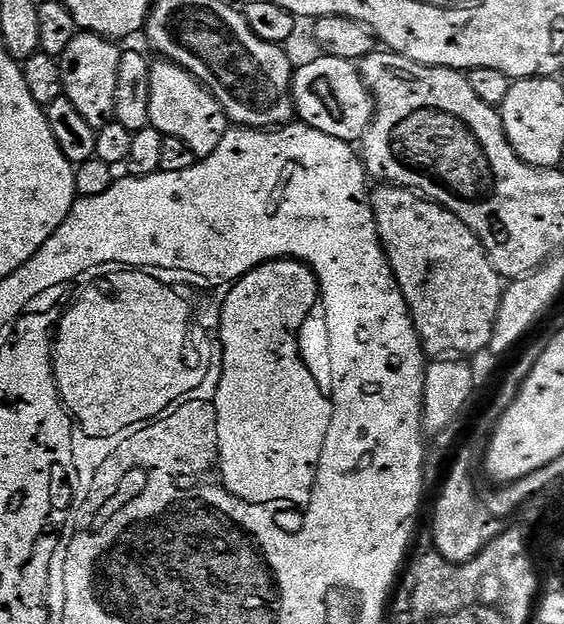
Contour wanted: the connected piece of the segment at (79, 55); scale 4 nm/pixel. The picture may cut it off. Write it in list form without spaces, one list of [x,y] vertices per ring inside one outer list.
[[[77,32],[59,57],[65,89],[63,97],[75,104],[79,116],[83,116],[83,120],[87,120],[95,131],[114,121],[115,84],[119,82],[119,60],[122,56],[117,46],[116,41],[103,38],[100,34]]]

